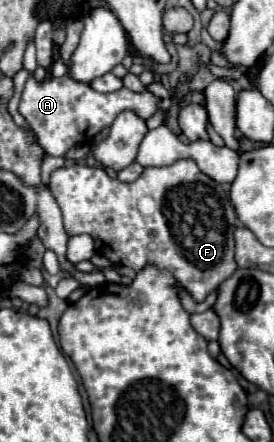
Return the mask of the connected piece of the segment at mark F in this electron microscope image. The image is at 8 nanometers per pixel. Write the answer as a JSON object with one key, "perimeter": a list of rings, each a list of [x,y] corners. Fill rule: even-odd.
{"perimeter":[[[178,160],[172,166],[162,168],[144,168],[142,176],[132,184],[110,178],[104,168],[90,168],[74,162],[50,174],[50,192],[62,210],[62,222],[68,236],[90,234],[96,252],[136,272],[140,272],[146,264],[170,272],[174,280],[180,282],[180,286],[190,292],[196,302],[202,302],[212,290],[222,284],[222,280],[230,278],[236,270],[232,238],[236,228],[234,206],[224,188],[206,174],[202,174],[194,160]],[[144,200],[150,200],[150,210],[142,208]]]}

